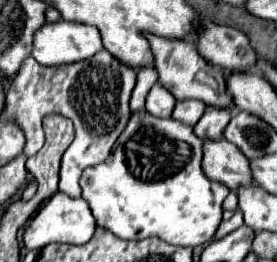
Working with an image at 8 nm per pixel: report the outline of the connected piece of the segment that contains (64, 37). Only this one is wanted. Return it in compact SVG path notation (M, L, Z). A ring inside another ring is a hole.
M72 21L44 23L34 33L32 57L46 67L58 67L64 63L74 63L90 59L102 49L102 39L96 27Z

